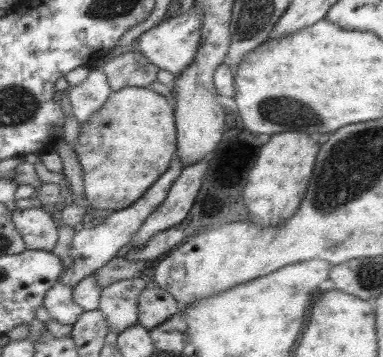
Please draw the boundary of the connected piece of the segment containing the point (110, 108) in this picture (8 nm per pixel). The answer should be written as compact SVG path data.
M127 86L112 91L107 101L84 122L74 145L83 168L83 194L95 210L115 212L138 201L167 171L177 155L174 106L149 88Z

